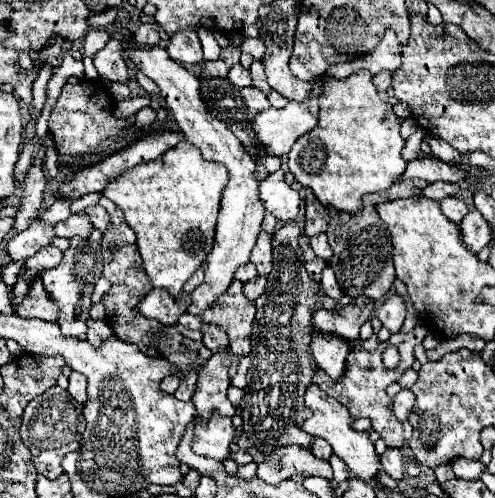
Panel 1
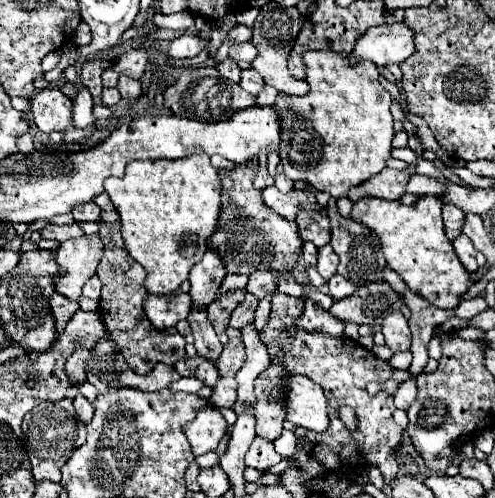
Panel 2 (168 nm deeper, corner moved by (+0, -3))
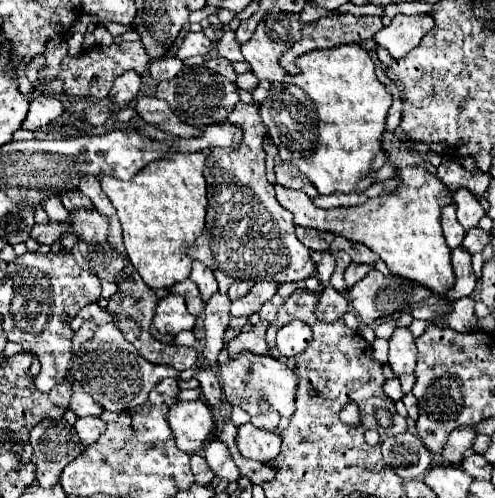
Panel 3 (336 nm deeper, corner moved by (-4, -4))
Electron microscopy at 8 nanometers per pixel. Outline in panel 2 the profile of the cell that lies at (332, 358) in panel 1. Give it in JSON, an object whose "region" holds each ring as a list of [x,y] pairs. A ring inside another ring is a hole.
{"region":[[[306,299],[306,309],[300,315],[300,319],[296,321],[296,327],[310,333],[316,331],[334,335],[334,337],[344,335],[344,323],[340,319],[336,319],[334,315],[330,315],[330,311],[322,309],[318,303],[314,303],[310,299]]]}

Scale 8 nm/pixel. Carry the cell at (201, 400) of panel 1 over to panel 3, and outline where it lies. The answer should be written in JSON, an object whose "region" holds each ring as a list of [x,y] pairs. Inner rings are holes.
{"region":[[[258,320],[250,330],[240,332],[240,334],[228,344],[230,358],[240,356],[242,352],[254,352],[256,356],[268,354],[268,350],[266,350],[266,340],[264,340],[264,334],[266,334],[266,328],[268,328],[268,326],[270,326],[268,322]]]}

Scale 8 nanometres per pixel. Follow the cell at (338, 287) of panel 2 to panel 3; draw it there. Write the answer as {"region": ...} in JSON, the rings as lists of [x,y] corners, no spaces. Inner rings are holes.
{"region":[[[350,264],[348,268],[346,268],[346,272],[344,272],[344,282],[346,282],[346,286],[348,288],[352,288],[354,284],[358,284],[370,270],[372,270],[374,266],[366,266],[366,264]]]}

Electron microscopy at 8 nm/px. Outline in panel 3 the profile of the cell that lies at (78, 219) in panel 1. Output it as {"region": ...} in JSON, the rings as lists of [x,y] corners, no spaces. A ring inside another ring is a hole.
{"region":[[[48,222],[46,226],[36,224],[36,226],[32,228],[30,236],[32,236],[36,242],[40,242],[40,244],[48,244],[48,246],[50,246],[50,244],[62,240],[64,236],[68,236],[68,232],[70,232],[70,224],[56,224],[56,222]]]}

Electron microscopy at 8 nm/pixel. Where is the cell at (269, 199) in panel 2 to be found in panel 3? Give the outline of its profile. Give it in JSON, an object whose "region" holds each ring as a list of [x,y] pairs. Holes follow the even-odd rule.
{"region":[[[384,132],[382,148],[388,152],[390,162],[396,166],[396,176],[404,180],[394,194],[370,198],[360,206],[322,210],[316,208],[312,198],[304,192],[288,190],[276,184],[276,198],[286,210],[294,214],[296,226],[328,230],[348,240],[368,244],[388,264],[392,274],[414,280],[416,284],[430,288],[438,296],[446,296],[446,292],[454,286],[456,280],[454,268],[450,264],[450,248],[444,242],[440,224],[442,208],[452,202],[450,190],[426,170],[418,154],[408,154],[410,146],[398,140],[392,132]]]}

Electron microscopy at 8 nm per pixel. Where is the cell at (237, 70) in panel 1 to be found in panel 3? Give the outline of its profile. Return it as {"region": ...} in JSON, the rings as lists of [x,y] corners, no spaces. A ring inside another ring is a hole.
{"region":[[[216,56],[216,58],[208,60],[208,62],[206,62],[206,66],[208,66],[210,70],[214,70],[214,72],[218,72],[218,74],[226,76],[230,82],[236,82],[236,78],[238,78],[238,74],[236,74],[236,72],[234,72],[234,68],[232,68],[232,62],[230,62],[230,60],[226,60],[226,58]]]}

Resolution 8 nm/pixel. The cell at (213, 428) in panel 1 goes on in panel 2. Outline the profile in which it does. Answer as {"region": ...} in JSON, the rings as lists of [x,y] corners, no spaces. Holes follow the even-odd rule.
{"region":[[[204,405],[196,413],[196,419],[186,423],[182,427],[182,431],[184,431],[184,435],[188,437],[188,441],[192,445],[192,453],[194,455],[204,455],[208,451],[216,451],[218,441],[228,431],[228,423],[216,407]]]}

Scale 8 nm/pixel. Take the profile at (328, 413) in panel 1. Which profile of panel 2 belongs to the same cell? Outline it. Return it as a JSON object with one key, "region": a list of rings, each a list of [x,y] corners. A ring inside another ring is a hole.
{"region":[[[290,375],[284,383],[284,403],[286,419],[294,425],[306,427],[310,431],[326,431],[330,419],[326,415],[328,403],[324,391],[318,383],[310,381],[306,375]]]}

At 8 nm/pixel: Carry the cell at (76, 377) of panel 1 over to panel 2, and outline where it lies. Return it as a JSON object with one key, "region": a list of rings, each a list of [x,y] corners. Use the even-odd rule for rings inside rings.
{"region":[[[78,395],[78,397],[74,399],[74,409],[76,409],[78,421],[82,421],[84,425],[88,425],[90,419],[92,419],[92,415],[94,415],[94,409],[92,409],[92,405],[84,399],[84,395]]]}

